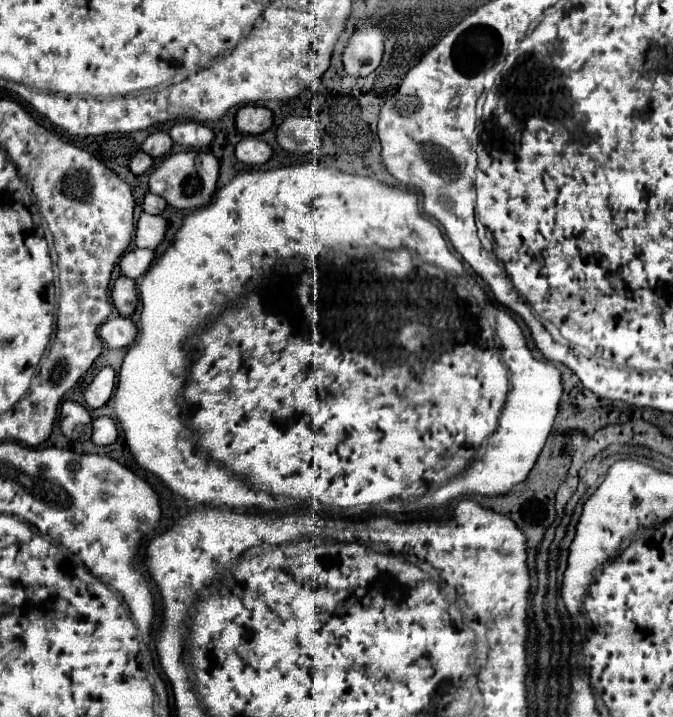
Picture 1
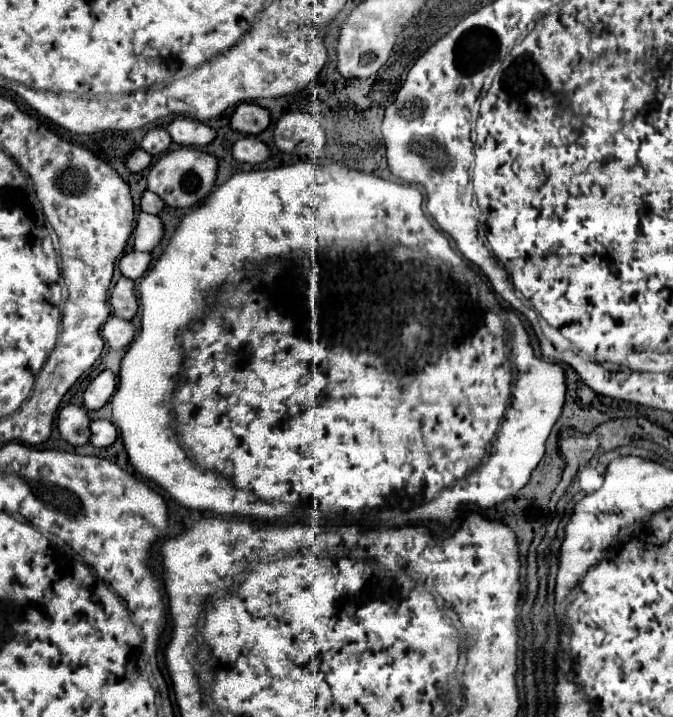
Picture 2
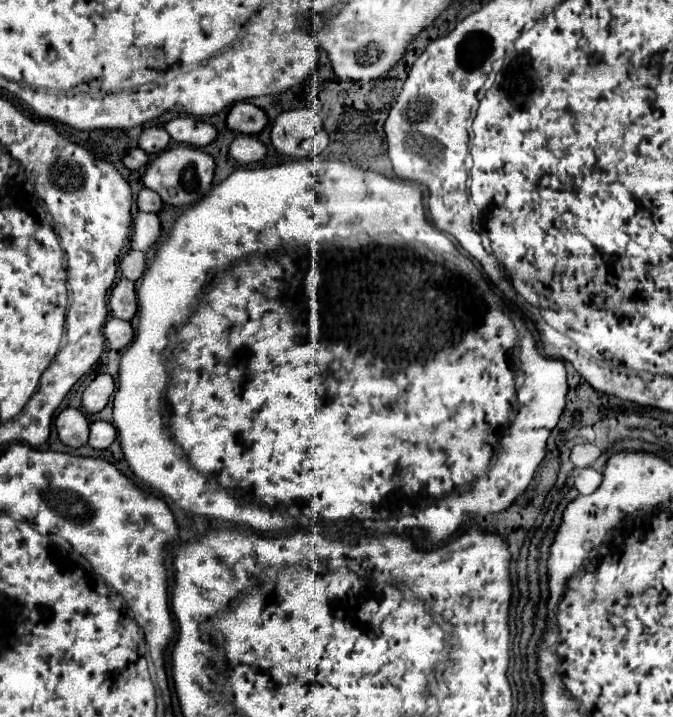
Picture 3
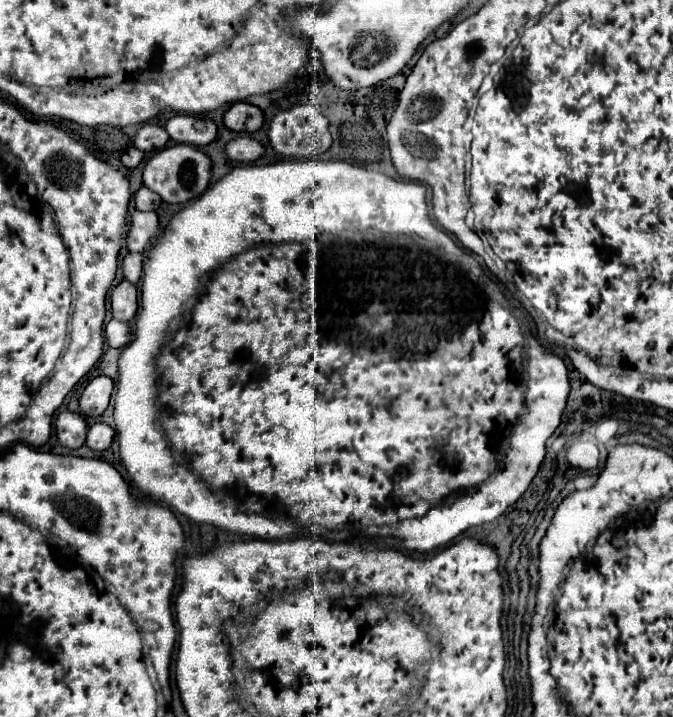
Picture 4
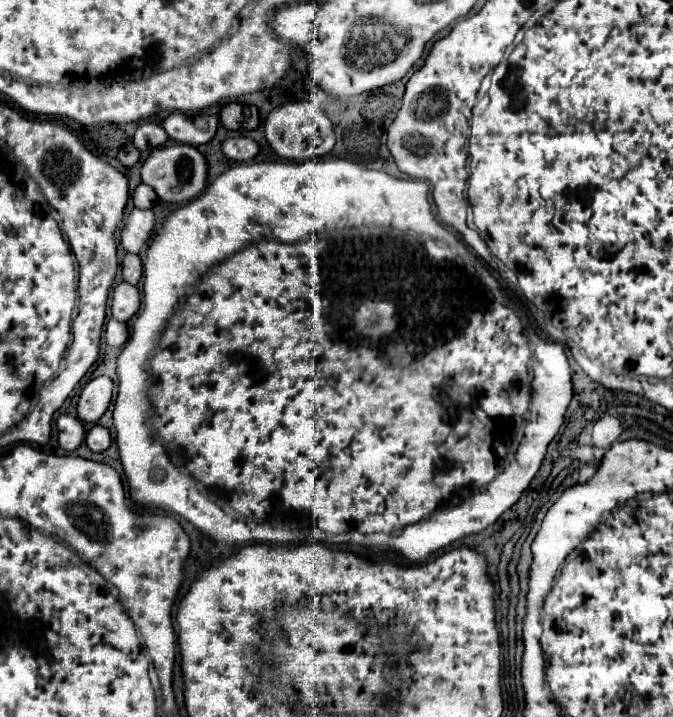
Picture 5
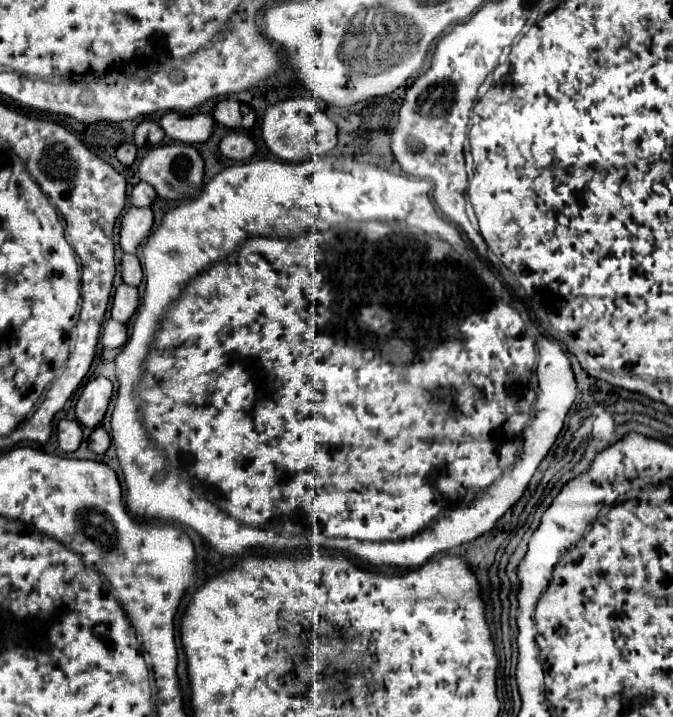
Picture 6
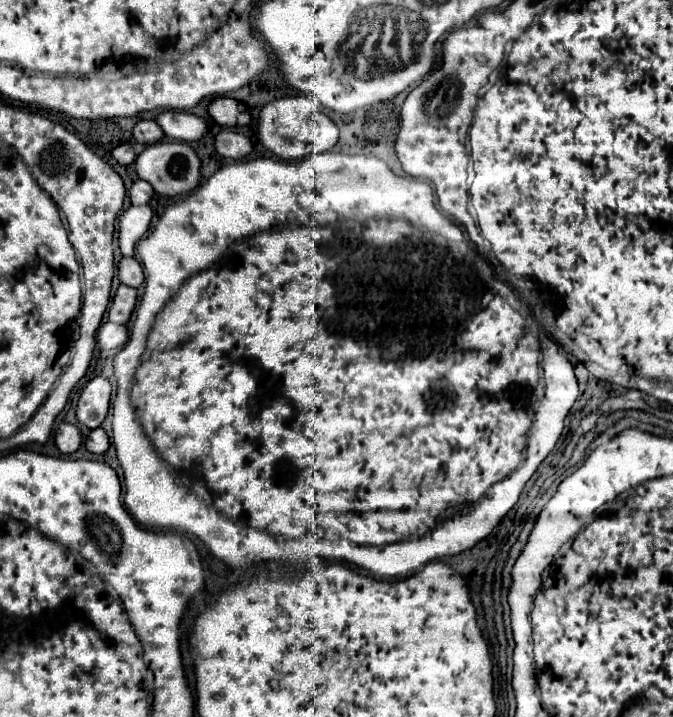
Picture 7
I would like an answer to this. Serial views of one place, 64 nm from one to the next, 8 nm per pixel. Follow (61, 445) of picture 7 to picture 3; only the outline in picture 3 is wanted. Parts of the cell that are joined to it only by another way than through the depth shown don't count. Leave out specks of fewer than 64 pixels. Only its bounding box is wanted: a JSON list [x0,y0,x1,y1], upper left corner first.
[56,408,88,448]

